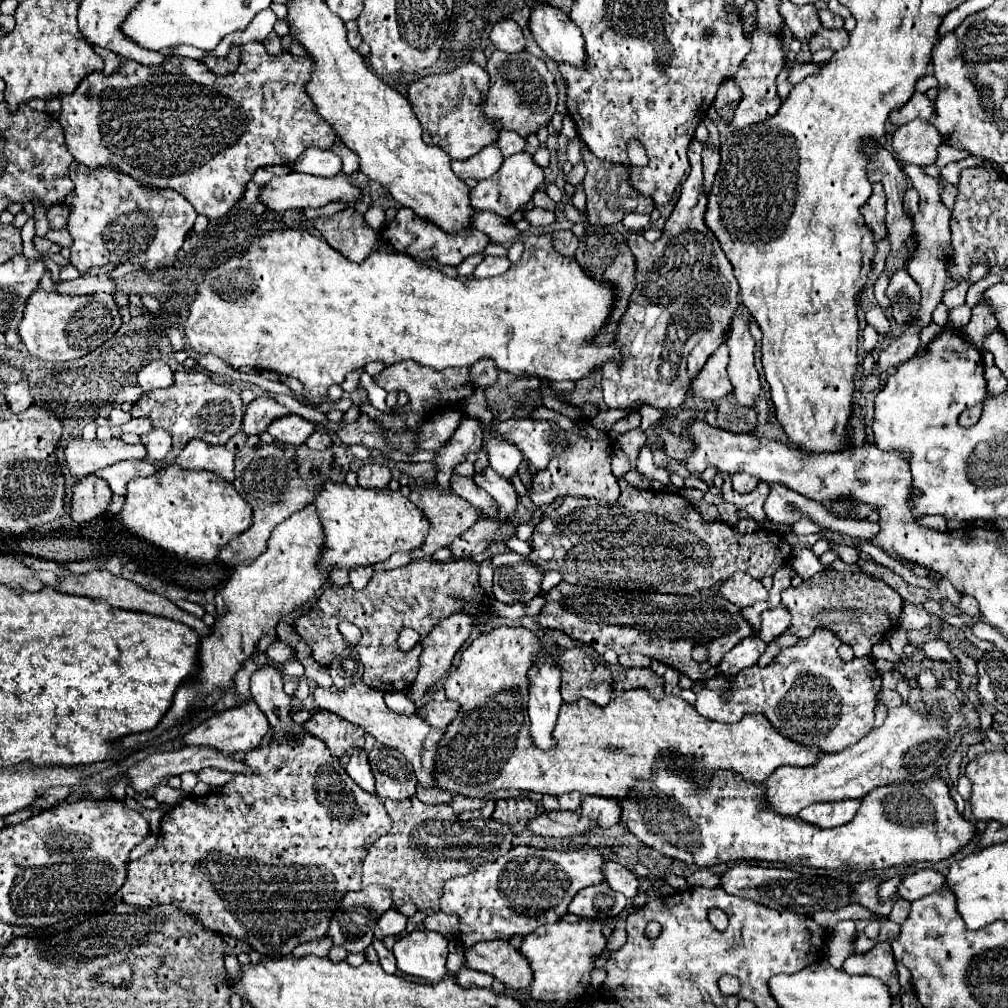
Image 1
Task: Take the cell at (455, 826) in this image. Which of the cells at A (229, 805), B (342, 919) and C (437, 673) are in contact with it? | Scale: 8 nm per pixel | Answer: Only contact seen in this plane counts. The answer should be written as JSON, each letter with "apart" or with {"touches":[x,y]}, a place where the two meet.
{"A":{"touches":[375,841]},"B":{"touches":[383,888]},"C":"apart"}

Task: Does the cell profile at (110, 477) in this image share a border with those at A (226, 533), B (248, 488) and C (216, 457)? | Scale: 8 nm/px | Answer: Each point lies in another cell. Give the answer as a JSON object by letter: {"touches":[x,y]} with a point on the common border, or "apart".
{"A":{"touches":[140,476]},"B":"apart","C":"apart"}

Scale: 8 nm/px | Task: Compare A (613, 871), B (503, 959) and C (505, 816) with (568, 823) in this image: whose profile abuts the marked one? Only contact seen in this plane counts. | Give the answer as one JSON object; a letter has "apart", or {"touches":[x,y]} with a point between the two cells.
{"A":"apart","B":"apart","C":{"touches":[527,822]}}

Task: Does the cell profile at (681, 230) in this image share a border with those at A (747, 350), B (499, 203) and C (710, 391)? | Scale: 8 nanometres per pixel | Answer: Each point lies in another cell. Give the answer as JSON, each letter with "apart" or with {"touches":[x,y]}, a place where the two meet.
{"A":{"touches":[729,322]},"B":"apart","C":{"touches":[702,366]}}

